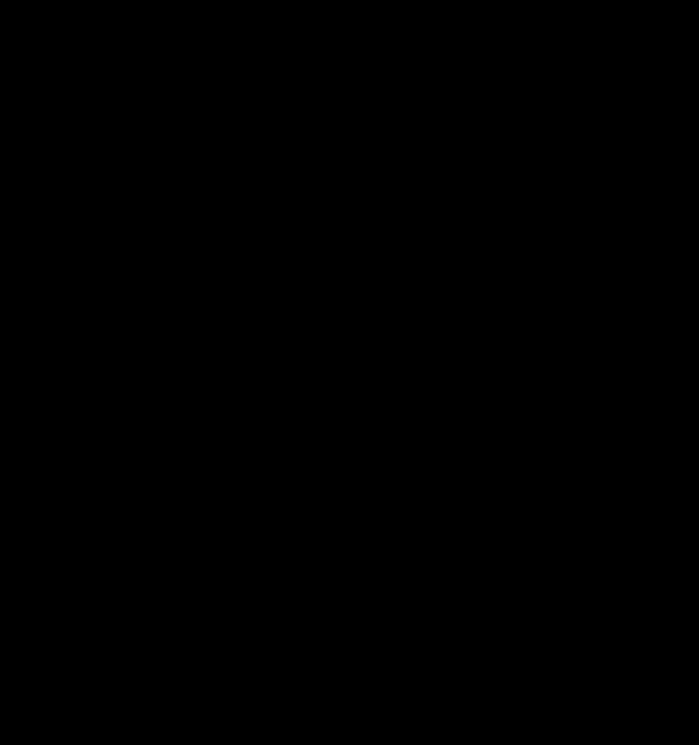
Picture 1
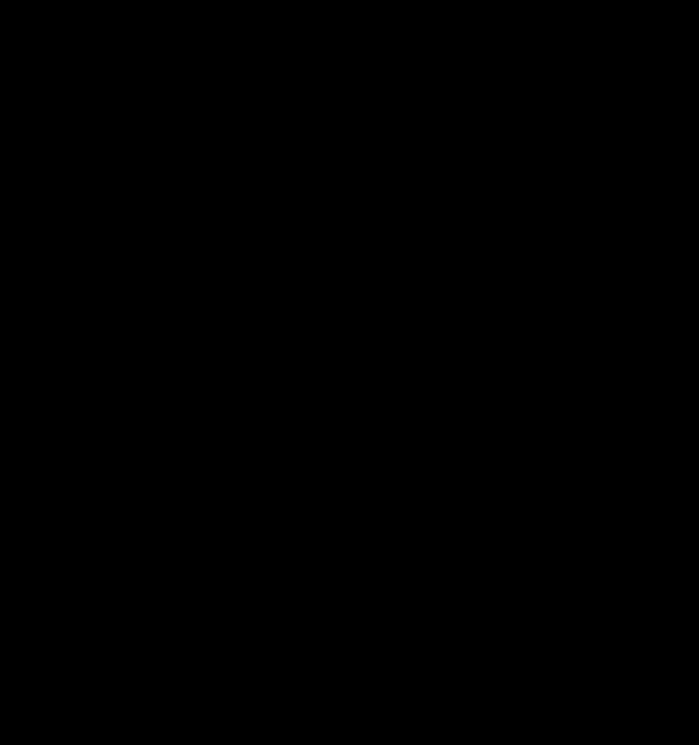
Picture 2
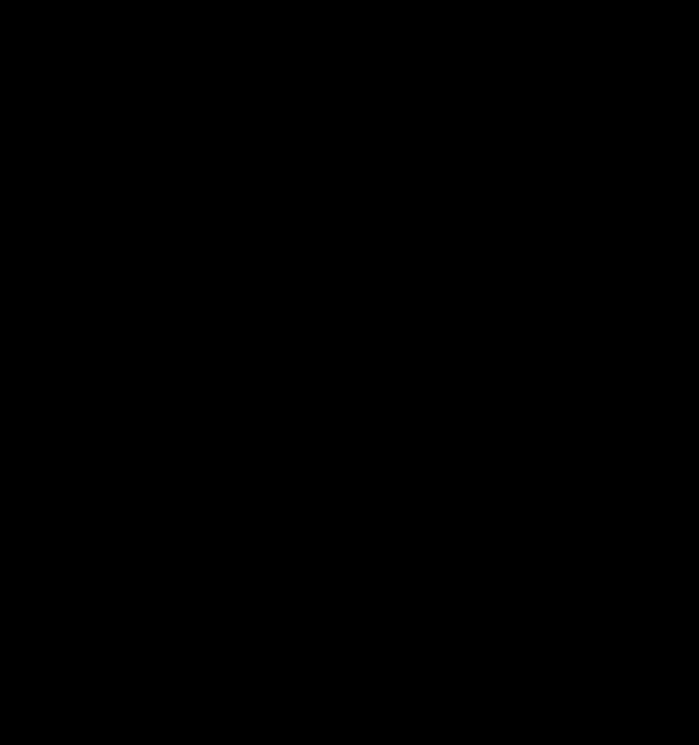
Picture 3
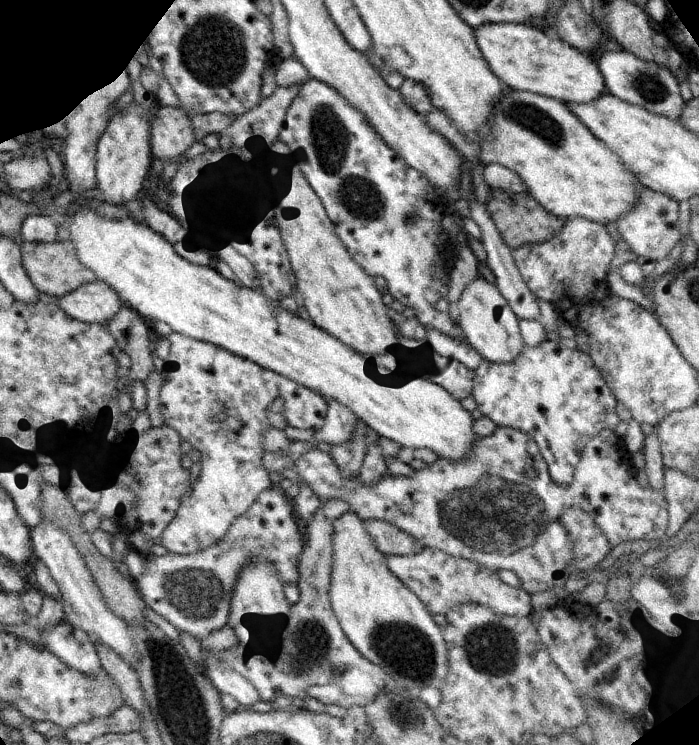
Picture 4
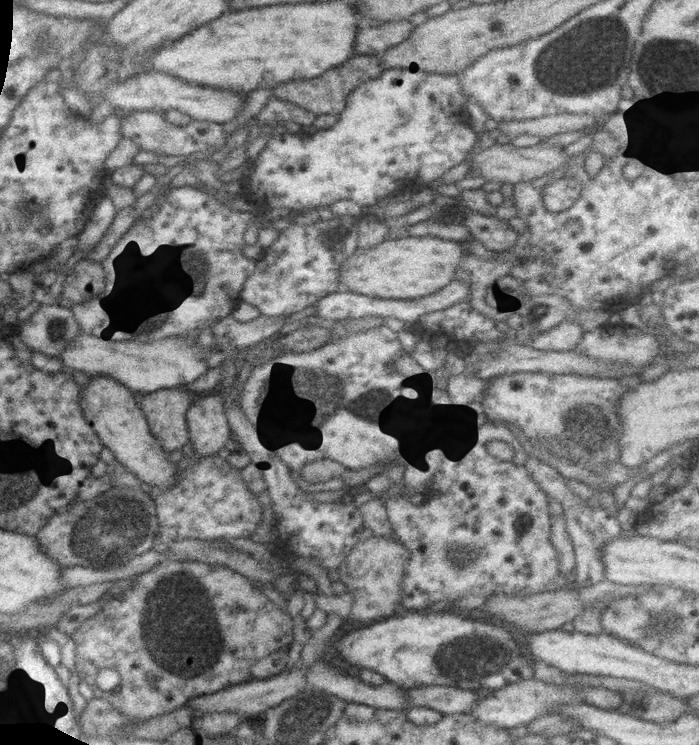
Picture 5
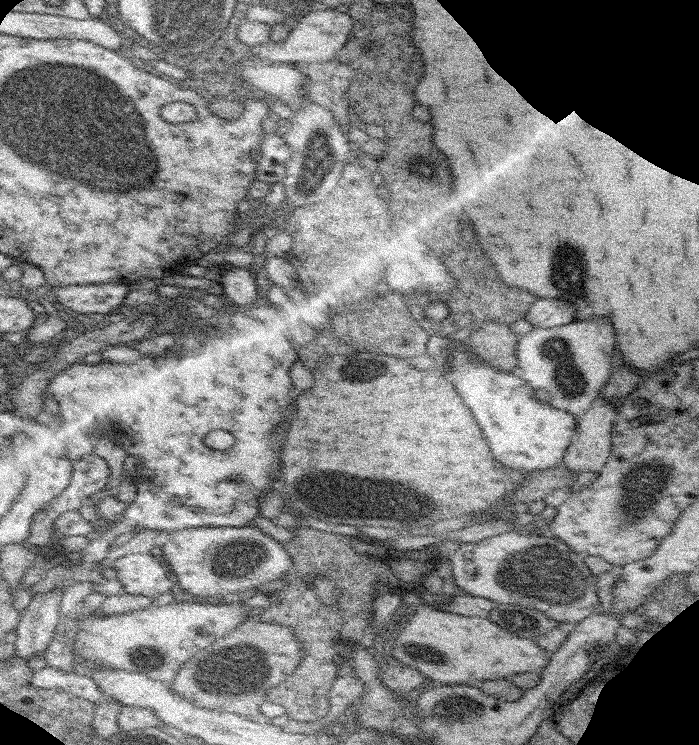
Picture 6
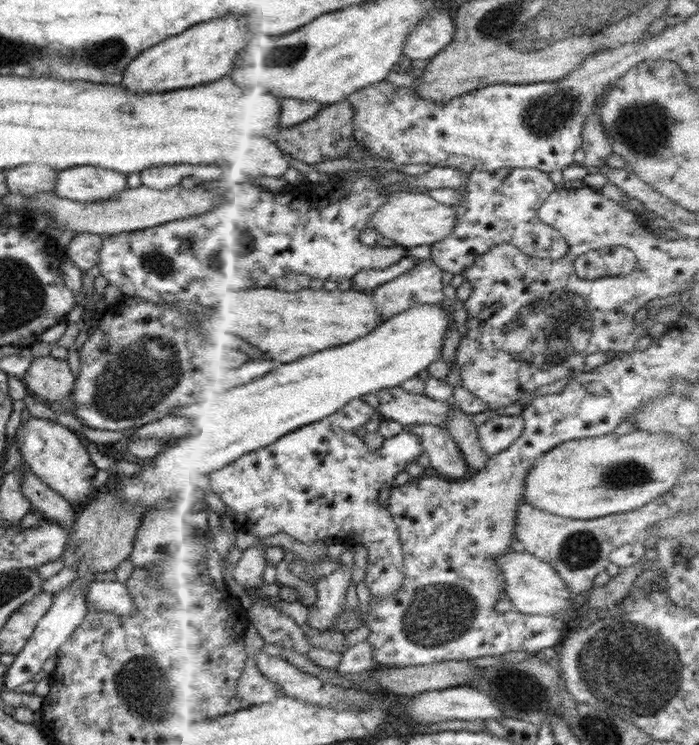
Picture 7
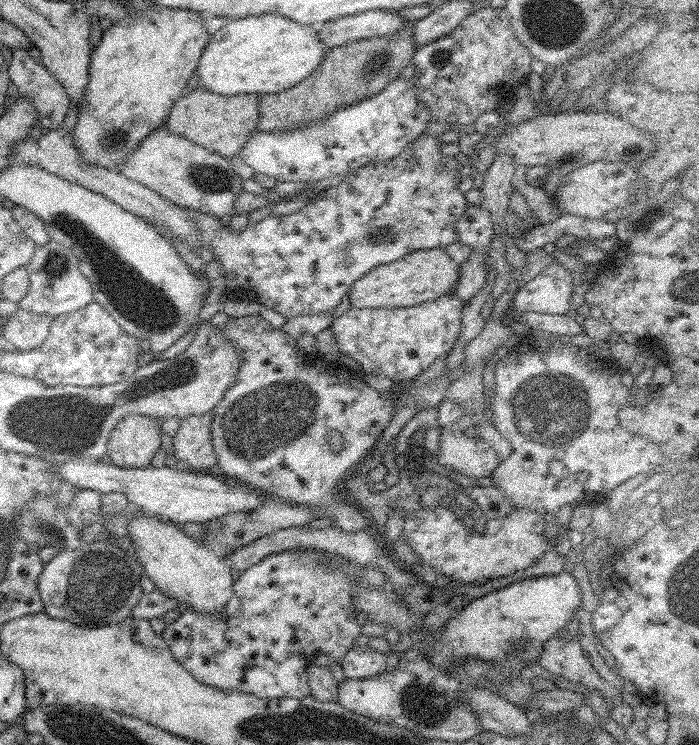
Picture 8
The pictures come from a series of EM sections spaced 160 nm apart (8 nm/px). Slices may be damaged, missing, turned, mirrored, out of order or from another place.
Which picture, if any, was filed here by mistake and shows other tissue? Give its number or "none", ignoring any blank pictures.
6

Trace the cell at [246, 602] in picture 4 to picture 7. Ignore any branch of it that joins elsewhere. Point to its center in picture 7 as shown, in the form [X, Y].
[533, 590]

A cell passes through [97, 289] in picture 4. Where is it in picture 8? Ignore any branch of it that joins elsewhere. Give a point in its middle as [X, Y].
[192, 444]

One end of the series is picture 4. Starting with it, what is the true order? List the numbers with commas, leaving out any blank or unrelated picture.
4, 7, 5, 8

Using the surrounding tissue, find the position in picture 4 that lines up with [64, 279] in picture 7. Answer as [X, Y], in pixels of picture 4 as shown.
[265, 82]

